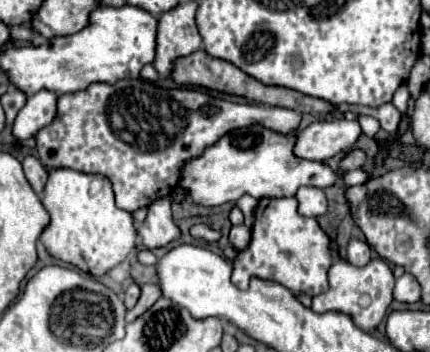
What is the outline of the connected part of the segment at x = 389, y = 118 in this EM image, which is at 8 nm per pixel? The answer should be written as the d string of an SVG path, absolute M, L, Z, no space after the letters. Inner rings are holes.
M342 103L336 105L336 108L341 113L353 112L356 114L371 115L371 117L375 117L379 121L381 129L385 129L391 135L397 131L397 125L399 125L399 119L401 119L401 113L395 109L393 103L385 103L385 105L379 105L379 107L375 108Z

